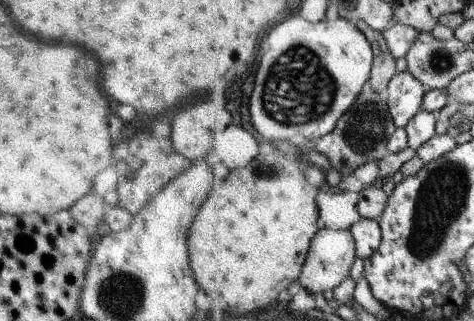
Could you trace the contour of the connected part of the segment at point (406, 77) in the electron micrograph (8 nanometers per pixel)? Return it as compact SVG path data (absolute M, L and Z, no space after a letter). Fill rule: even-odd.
M409 69L400 72L390 82L388 89L391 112L395 117L397 127L406 128L423 108L426 87Z

